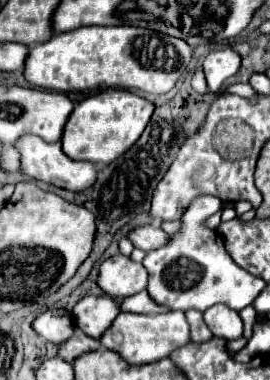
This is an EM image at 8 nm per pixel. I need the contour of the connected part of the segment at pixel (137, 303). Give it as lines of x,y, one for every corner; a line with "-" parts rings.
141,291
141,293
133,295
133,297
125,297
123,303
121,303
121,309
123,309
123,311
131,311
131,313
153,313
153,315
155,315
155,313
167,313
167,311
169,311
169,307
157,305
157,303
149,297
147,291

